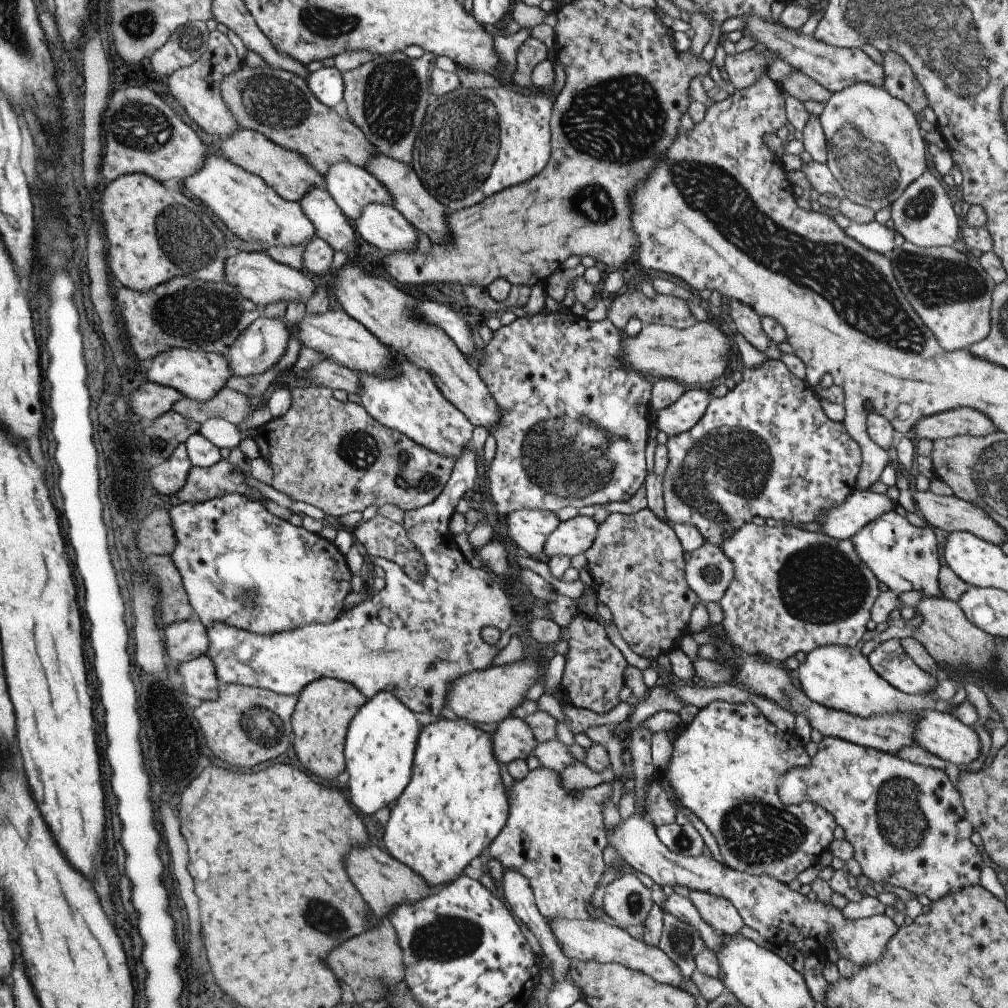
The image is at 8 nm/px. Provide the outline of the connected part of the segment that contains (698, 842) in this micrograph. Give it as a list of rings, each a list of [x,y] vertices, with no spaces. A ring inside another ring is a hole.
[[[691,823],[685,827],[662,825],[655,828],[658,839],[672,852],[685,857],[702,855],[705,843]]]

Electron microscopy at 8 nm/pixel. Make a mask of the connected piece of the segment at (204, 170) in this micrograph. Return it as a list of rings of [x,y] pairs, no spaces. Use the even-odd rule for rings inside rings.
[[[209,151],[203,165],[194,175],[181,182],[186,194],[192,194],[230,229],[248,242],[262,242],[269,247],[293,246],[315,238],[314,226],[302,213],[298,201],[286,201],[274,193],[256,174],[225,159],[220,153]]]

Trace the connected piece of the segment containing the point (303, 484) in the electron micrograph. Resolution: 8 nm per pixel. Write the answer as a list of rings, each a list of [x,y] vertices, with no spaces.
[[[310,385],[304,386],[303,388],[294,388],[293,390],[290,390],[290,395],[291,406],[284,416],[273,418],[268,424],[264,424],[264,426],[254,429],[254,440],[257,443],[260,457],[268,463],[268,466],[272,468],[272,472],[274,473],[271,486],[278,492],[286,494],[286,496],[290,497],[293,501],[304,502],[304,504],[310,504],[319,508],[322,512],[326,513],[326,515],[332,517],[340,517],[351,512],[362,513],[368,506],[376,506],[379,508],[385,504],[398,506],[404,513],[408,513],[431,504],[442,493],[444,486],[448,483],[451,473],[455,468],[455,460],[451,457],[434,453],[432,450],[409,440],[404,434],[381,426],[366,413],[366,410],[364,410],[360,404],[355,404],[350,401],[339,402],[332,396],[332,391],[327,387]]]

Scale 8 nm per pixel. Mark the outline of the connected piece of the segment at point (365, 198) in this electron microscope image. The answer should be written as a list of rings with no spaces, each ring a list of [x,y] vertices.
[[[339,161],[329,167],[323,178],[329,196],[348,220],[356,221],[369,203],[393,206],[390,194],[364,167]]]

